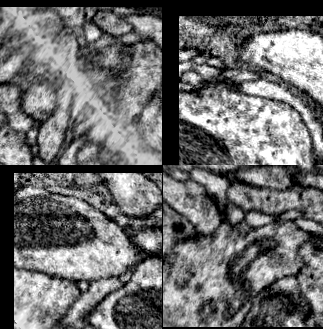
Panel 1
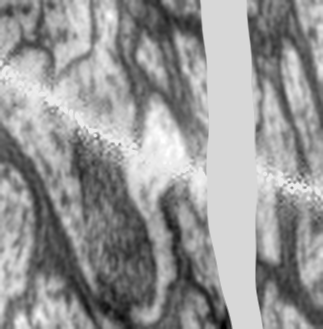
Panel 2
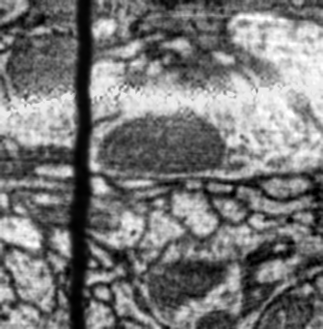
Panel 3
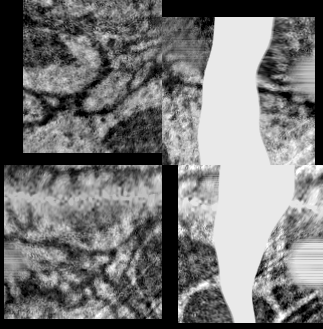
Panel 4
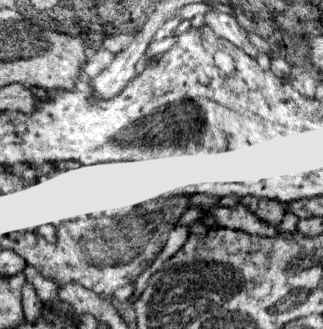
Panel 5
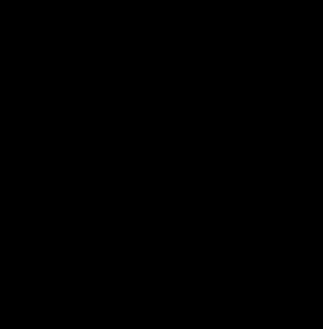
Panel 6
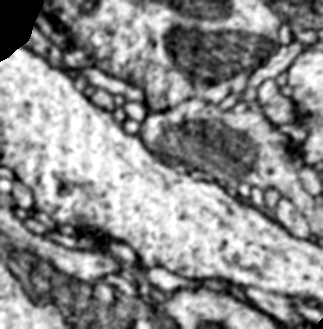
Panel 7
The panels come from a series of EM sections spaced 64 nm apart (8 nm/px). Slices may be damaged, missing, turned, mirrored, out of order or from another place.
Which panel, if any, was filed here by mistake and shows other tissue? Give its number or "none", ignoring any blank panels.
2

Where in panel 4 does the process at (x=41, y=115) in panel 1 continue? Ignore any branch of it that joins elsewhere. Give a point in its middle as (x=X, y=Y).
(x=35, y=258)

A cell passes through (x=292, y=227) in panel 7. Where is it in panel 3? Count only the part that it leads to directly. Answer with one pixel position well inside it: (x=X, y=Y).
(x=47, y=200)

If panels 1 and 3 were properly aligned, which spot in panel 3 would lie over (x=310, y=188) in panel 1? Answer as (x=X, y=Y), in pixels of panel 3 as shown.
(x=313, y=193)

